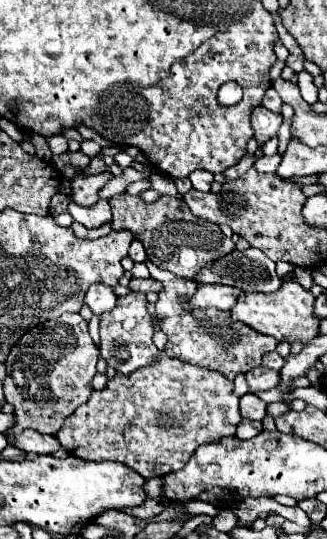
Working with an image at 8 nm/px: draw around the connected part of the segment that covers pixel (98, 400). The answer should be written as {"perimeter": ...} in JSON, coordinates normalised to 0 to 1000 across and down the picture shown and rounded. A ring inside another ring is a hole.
{"perimeter":[[[483,653],[483,672],[471,672],[471,679],[440,679],[434,686],[410,686],[410,694],[361,694],[330,705],[324,720],[306,724],[306,727],[281,727],[275,742],[245,753],[214,776],[202,776],[202,783],[190,787],[190,798],[177,798],[177,813],[183,813],[183,824],[226,846],[239,850],[257,850],[257,853],[349,853],[349,857],[367,857],[379,865],[398,865],[410,876],[422,876],[434,887],[471,887],[471,883],[508,883],[520,876],[538,876],[550,872],[575,850],[593,842],[593,835],[618,824],[642,824],[642,820],[667,820],[673,813],[685,809],[716,809],[722,805],[722,790],[734,787],[734,757],[728,757],[728,746],[734,738],[716,735],[716,709],[697,705],[679,690],[667,686],[642,686],[642,683],[618,683],[618,679],[587,679],[587,675],[569,675],[544,664],[520,664],[508,653]]]}

